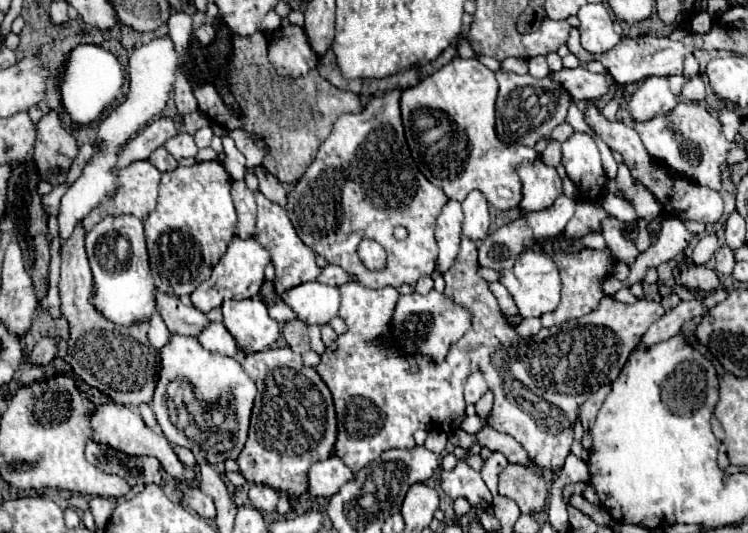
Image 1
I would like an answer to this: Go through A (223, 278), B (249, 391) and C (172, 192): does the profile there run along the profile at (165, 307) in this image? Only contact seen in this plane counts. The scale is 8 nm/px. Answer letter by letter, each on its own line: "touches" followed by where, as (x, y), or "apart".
A: touches (196, 308)
B: touches (183, 334)
C: touches (170, 294)

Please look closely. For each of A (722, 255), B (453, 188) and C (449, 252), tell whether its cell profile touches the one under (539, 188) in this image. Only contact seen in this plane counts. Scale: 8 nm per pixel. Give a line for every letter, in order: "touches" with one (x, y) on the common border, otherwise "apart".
A: apart
B: touches (520, 178)
C: apart

